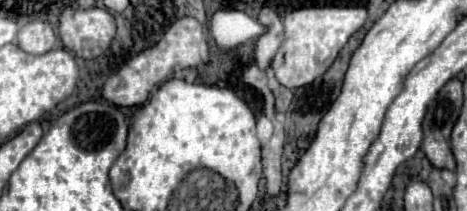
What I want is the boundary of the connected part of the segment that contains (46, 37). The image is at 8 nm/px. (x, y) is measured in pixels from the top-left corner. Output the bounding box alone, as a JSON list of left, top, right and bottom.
[16,22,56,54]

